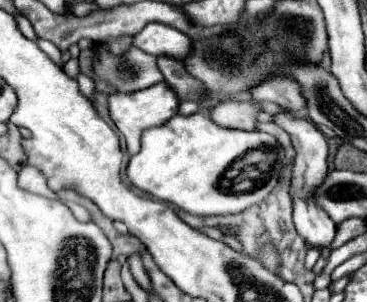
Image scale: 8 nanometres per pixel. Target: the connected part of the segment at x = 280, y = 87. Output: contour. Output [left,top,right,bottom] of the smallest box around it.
[249,76,305,112]

